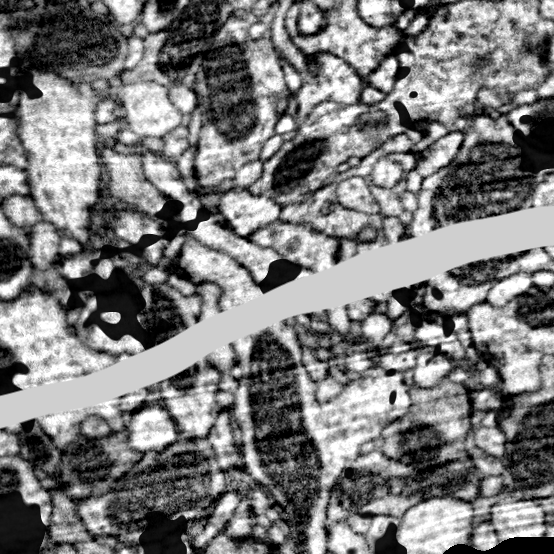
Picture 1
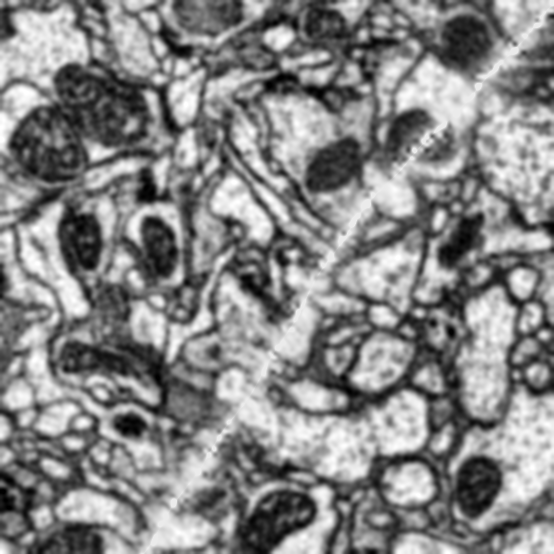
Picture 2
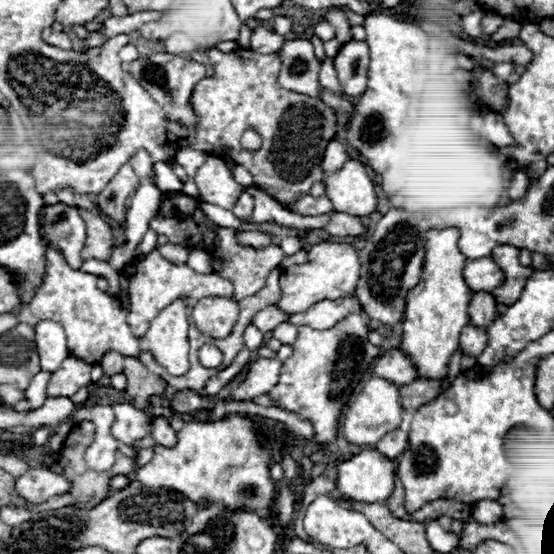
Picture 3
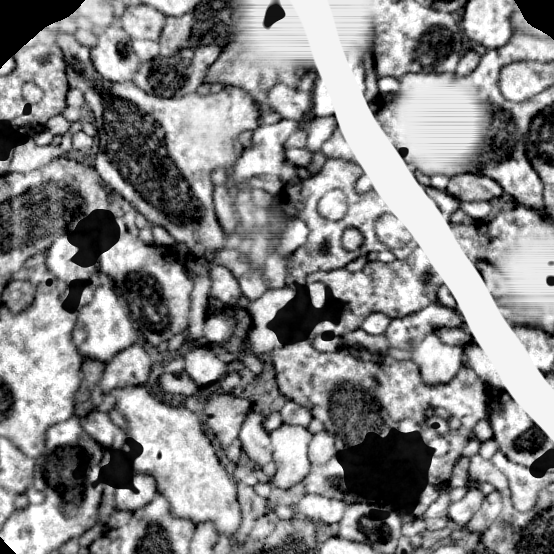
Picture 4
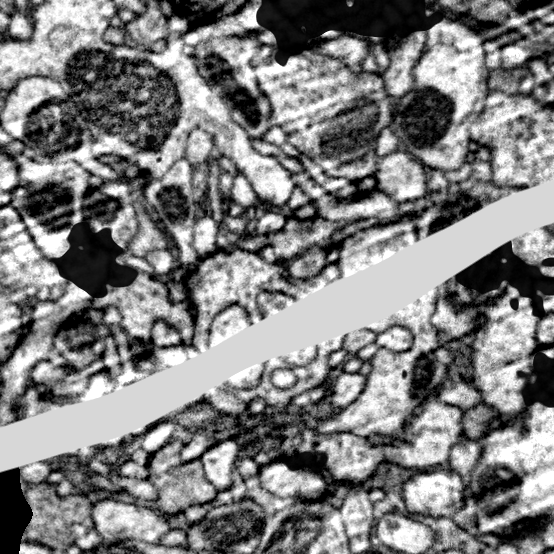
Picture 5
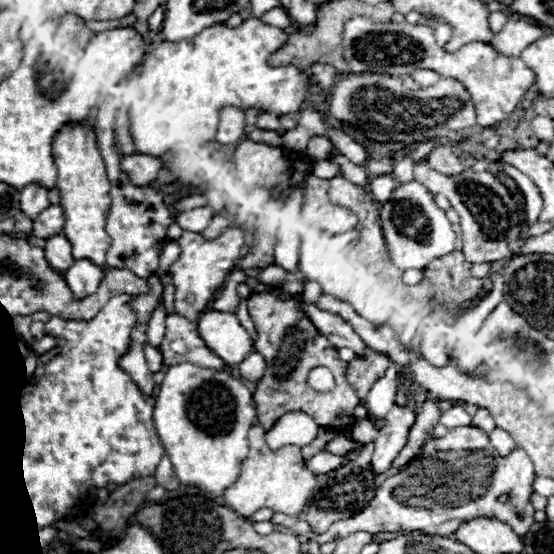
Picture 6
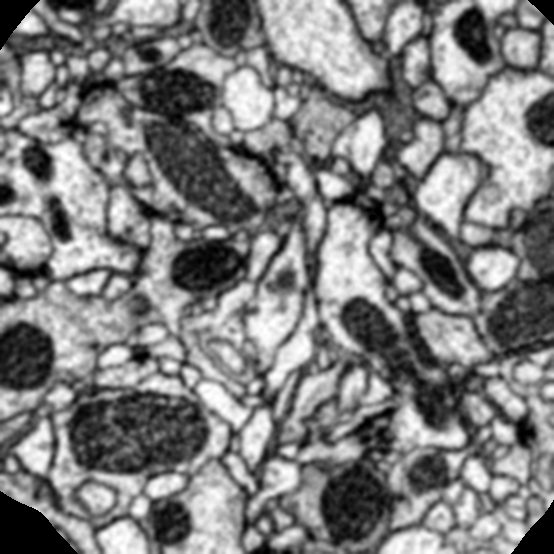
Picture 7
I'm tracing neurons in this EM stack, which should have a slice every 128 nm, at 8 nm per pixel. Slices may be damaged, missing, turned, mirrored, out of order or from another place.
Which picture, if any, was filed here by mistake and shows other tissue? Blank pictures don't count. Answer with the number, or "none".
none

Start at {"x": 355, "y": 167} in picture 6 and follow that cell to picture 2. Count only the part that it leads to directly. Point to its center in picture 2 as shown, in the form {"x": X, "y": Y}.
{"x": 188, "y": 297}

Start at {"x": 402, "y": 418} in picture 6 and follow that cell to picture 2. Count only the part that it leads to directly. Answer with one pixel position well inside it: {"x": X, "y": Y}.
{"x": 277, "y": 39}

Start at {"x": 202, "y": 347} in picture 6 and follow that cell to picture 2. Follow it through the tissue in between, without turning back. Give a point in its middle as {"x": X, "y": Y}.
{"x": 435, "y": 193}

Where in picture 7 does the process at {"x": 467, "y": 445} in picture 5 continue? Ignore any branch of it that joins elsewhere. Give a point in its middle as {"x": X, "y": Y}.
{"x": 472, "y": 234}

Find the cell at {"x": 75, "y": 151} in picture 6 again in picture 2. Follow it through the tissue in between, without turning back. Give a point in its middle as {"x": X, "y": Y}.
{"x": 482, "y": 369}

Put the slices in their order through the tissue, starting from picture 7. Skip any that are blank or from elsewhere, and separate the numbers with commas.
7, 1, 4, 3, 5, 2, 6

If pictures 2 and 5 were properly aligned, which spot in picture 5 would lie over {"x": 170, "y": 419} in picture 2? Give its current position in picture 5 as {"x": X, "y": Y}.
{"x": 203, "y": 432}

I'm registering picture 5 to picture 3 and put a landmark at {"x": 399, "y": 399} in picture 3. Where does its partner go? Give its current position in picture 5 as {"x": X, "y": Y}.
{"x": 474, "y": 413}

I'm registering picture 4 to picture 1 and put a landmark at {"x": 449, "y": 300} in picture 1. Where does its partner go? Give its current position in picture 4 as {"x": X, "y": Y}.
{"x": 391, "y": 117}

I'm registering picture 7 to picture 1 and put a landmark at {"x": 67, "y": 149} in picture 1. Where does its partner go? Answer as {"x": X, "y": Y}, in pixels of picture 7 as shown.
{"x": 337, "y": 69}

